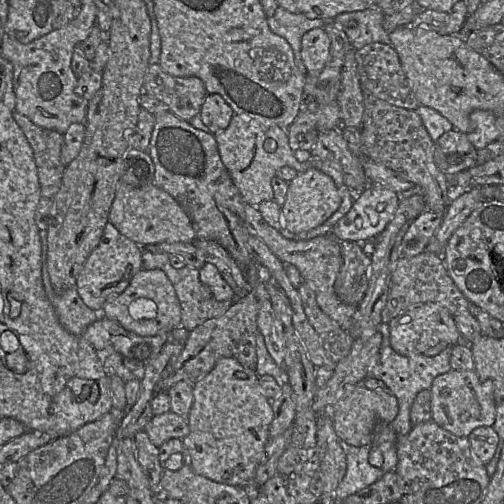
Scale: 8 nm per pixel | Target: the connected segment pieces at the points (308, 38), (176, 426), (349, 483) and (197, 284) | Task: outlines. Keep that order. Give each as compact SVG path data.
M313 28L301 38L301 58L308 73L319 73L330 57L330 39L323 28Z
M172 411L154 415L145 426L146 434L157 447L173 438L183 439L189 431L187 420Z
M340 442L346 457L346 472L335 491L338 501L369 487L383 475L381 467L374 467L368 461L370 446L355 447Z
M142 250L142 268L145 270L160 269L166 274L175 289L181 307L180 326L187 331L191 331L208 319L223 315L233 303L233 301L217 301L208 287L201 283L199 270L187 265L182 268L174 268L169 261L169 254L166 252L154 253Z

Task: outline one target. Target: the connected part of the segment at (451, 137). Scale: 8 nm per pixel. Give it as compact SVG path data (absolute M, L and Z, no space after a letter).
M452 129L435 141L434 161L446 176L454 175L475 165L476 152L465 133Z

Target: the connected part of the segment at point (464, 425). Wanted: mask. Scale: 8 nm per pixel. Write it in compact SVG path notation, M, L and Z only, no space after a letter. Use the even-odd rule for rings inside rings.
M451 369L437 376L431 392L432 421L457 437L468 437L478 427L493 426L496 417L496 400L491 380L481 380L473 371Z

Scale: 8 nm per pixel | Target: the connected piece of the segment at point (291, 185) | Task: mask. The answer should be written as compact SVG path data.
M318 169L299 173L288 183L285 203L281 206L283 227L286 232L299 235L325 222L341 204L340 189L334 181Z

